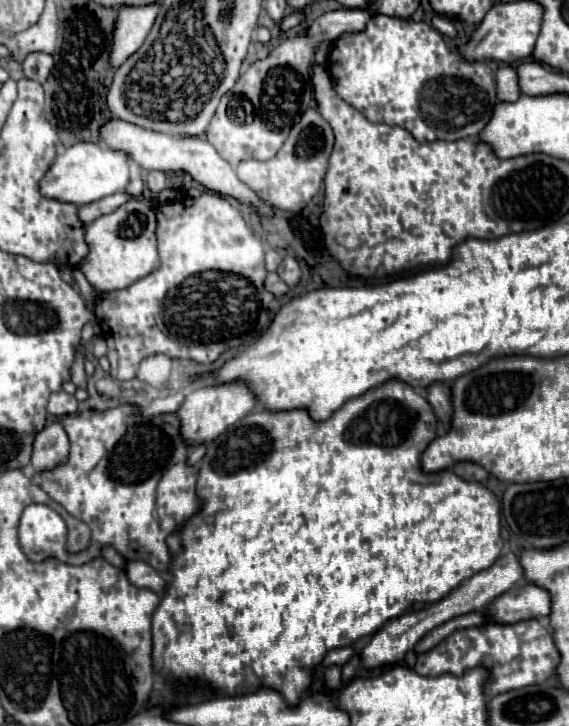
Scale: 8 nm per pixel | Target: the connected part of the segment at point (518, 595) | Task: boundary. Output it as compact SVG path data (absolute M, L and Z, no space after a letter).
M523 581L487 605L487 613L495 623L543 619L551 613L551 593L535 583Z

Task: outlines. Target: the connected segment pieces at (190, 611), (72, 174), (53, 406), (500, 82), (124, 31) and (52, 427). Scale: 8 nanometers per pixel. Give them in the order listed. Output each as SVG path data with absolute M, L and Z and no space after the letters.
M391 379L347 401L337 413L333 413L325 421L313 421L307 409L261 409L243 417L241 421L231 425L223 435L219 435L213 443L209 443L207 455L201 459L197 481L197 493L203 499L203 509L187 525L183 525L177 533L169 535L167 539L167 545L173 553L173 581L169 583L167 593L153 615L155 671L163 675L173 675L179 681L199 679L203 683L209 683L221 695L225 695L229 691L249 689L241 683L245 683L245 669L251 669L259 683L265 683L269 687L271 683L275 683L273 687L277 687L277 691L285 695L287 703L295 705L303 689L311 683L311 671L323 661L327 651L343 645L353 645L357 639L379 631L389 619L399 617L415 601L441 601L465 579L479 573L481 569L491 567L503 549L499 499L483 483L465 481L449 469L443 469L441 473L425 473L421 469L421 453L435 439L435 435L437 417L429 401L405 381Z
M77 143L57 155L51 169L41 181L41 193L49 199L67 201L73 205L87 205L107 195L125 191L129 183L131 159L123 151L113 151L99 143Z
M57 391L49 397L47 411L55 417L65 417L65 415L77 413L77 405L79 405L79 401L75 399L75 395L69 395L65 391Z
M503 65L497 71L497 97L501 101L517 101L521 95L519 83L517 83L517 73L513 67Z
M143 5L143 7L121 7L115 33L113 33L113 49L111 49L111 65L117 69L131 57L145 41L151 31L159 7Z
M57 421L49 423L35 437L33 455L31 455L33 471L35 473L51 471L51 469L59 467L61 463L65 463L67 455L69 455L69 439L67 439L63 427Z

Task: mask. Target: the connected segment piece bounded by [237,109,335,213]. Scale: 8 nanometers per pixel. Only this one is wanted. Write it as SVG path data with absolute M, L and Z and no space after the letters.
M307 109L301 121L291 129L281 151L269 161L243 161L237 165L237 177L249 185L265 203L271 203L277 209L301 211L321 189L329 155L333 149L335 137L331 125L319 115L317 109Z

